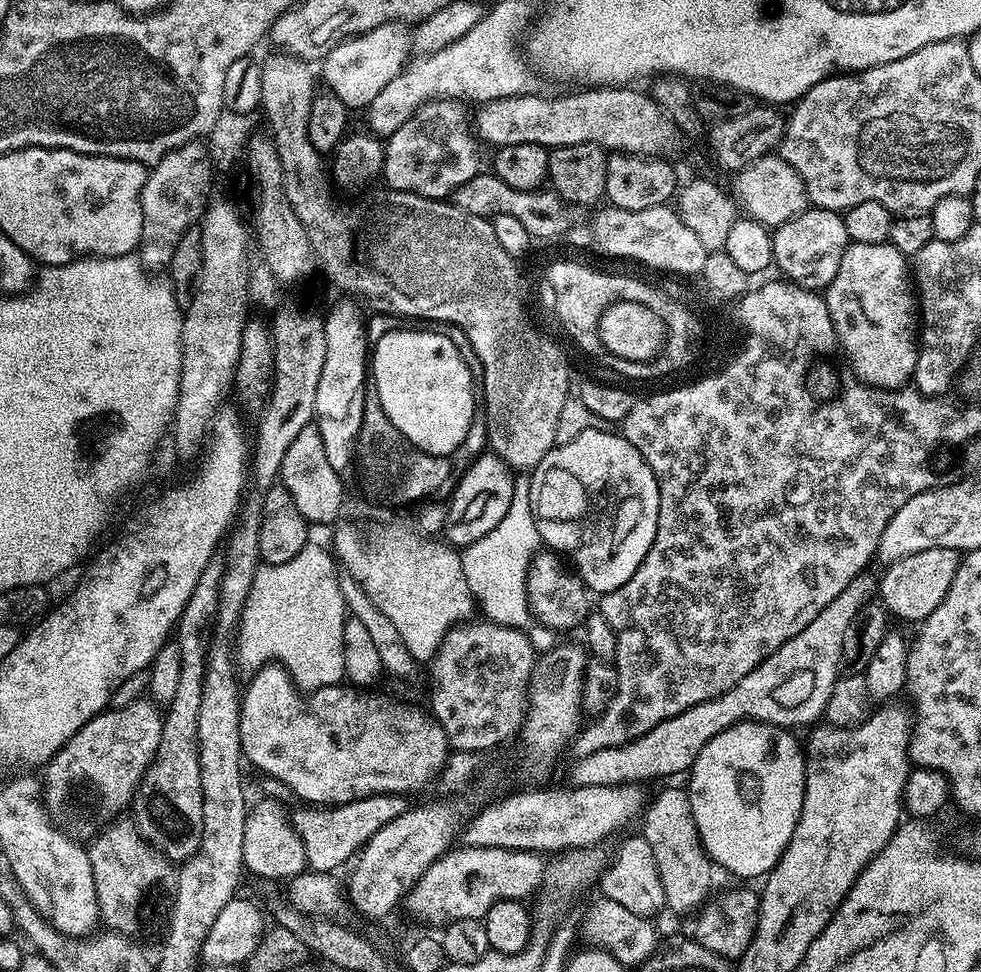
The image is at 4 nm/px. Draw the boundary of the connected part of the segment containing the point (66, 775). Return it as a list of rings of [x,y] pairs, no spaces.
[[[151,699],[131,700],[124,708],[105,710],[86,722],[48,761],[46,807],[73,840],[92,840],[131,805],[144,771],[156,757],[163,725],[161,709]]]

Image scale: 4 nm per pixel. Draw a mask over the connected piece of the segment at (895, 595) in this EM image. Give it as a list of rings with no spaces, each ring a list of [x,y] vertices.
[[[935,548],[910,554],[910,558],[902,558],[887,565],[883,569],[884,577],[879,577],[878,580],[879,603],[895,619],[897,616],[900,620],[923,622],[930,613],[938,610],[942,598],[946,598],[946,590],[950,590],[950,582],[954,582],[954,574],[960,561],[961,557],[952,548]]]

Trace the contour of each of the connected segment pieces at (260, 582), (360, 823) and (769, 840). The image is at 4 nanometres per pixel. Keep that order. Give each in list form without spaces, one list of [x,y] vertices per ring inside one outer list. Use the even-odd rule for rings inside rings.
[[[310,542],[290,562],[282,564],[265,564],[261,563],[259,572],[254,574],[254,586],[250,586],[250,598],[246,598],[246,606],[240,619],[240,635],[238,637],[238,660],[241,665],[244,664],[248,670],[255,670],[264,667],[266,664],[273,662],[282,664],[292,677],[296,687],[301,690],[315,690],[318,688],[331,688],[339,685],[345,679],[344,674],[344,621],[346,619],[346,609],[342,598],[342,592],[339,589],[338,566],[334,561],[331,551],[316,542]]]
[[[387,792],[361,800],[351,800],[348,804],[300,806],[304,808],[298,809],[296,813],[292,812],[290,821],[304,843],[307,867],[313,872],[335,873],[336,868],[342,867],[344,863],[347,865],[364,847],[364,843],[374,838],[374,834],[378,834],[382,826],[386,826],[386,822],[394,822],[394,818],[408,811],[408,800],[407,795]]]
[[[747,720],[742,724],[730,726],[730,730],[722,730],[711,738],[706,746],[702,747],[698,753],[696,761],[693,762],[690,771],[687,773],[686,791],[690,798],[690,810],[694,814],[694,822],[698,826],[698,834],[702,846],[707,850],[709,858],[717,865],[720,864],[728,872],[733,872],[736,876],[741,876],[741,881],[752,882],[755,876],[767,877],[772,867],[780,861],[790,838],[794,834],[794,826],[798,826],[798,818],[802,814],[802,802],[804,801],[804,754],[802,744],[795,740],[793,733],[786,728],[780,728],[776,724],[760,724],[756,720]]]

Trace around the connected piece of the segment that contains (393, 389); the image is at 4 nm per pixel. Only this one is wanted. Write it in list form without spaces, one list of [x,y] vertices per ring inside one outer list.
[[[401,326],[395,330],[385,331],[374,340],[370,352],[370,384],[376,387],[375,400],[382,406],[386,418],[395,426],[397,432],[412,447],[431,456],[451,457],[458,450],[459,444],[470,430],[471,419],[474,418],[474,386],[470,378],[470,370],[466,362],[462,362],[462,354],[458,354],[458,346],[450,342],[450,338],[442,338],[438,330],[419,332],[416,328]]]

